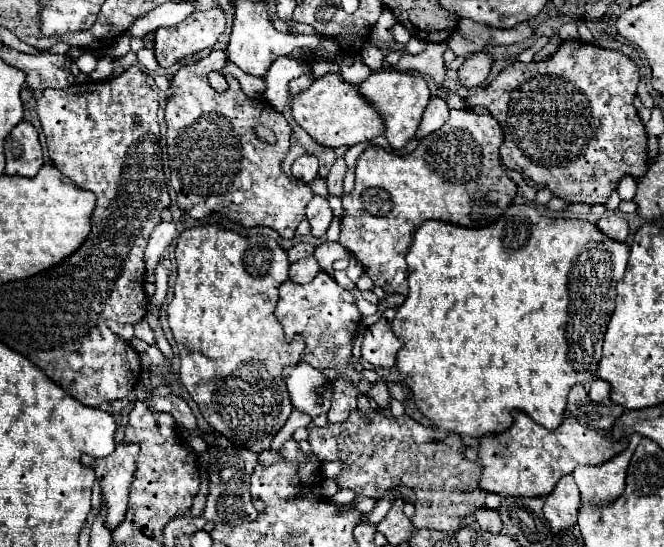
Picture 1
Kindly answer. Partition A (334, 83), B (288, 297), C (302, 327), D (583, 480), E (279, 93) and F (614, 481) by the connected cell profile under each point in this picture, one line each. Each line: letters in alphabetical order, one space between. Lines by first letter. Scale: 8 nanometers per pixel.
A
B C
D F
E

